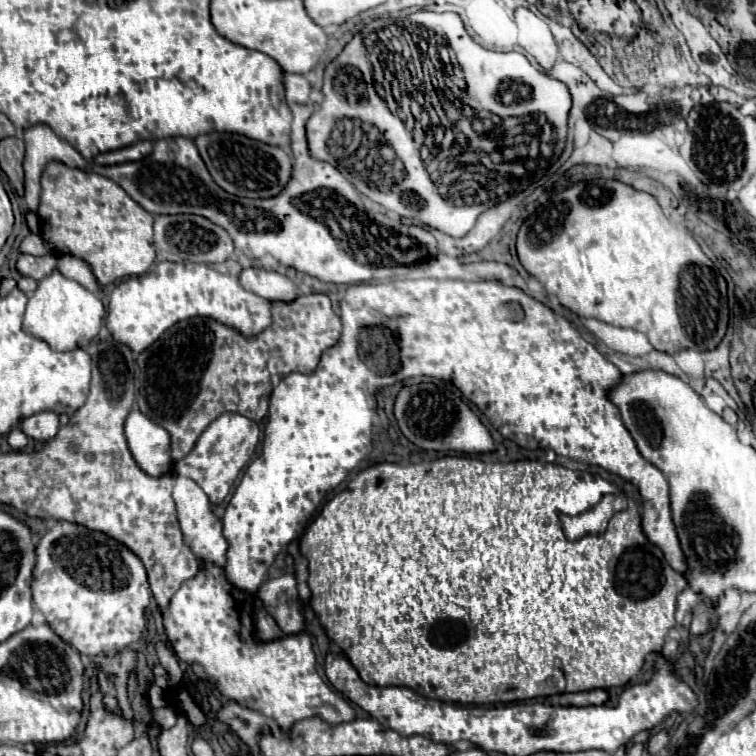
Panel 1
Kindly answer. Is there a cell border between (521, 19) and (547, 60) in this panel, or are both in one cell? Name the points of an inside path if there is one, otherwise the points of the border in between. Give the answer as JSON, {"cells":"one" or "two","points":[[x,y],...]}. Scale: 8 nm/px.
{"cells":"one","points":[[539,40]]}

